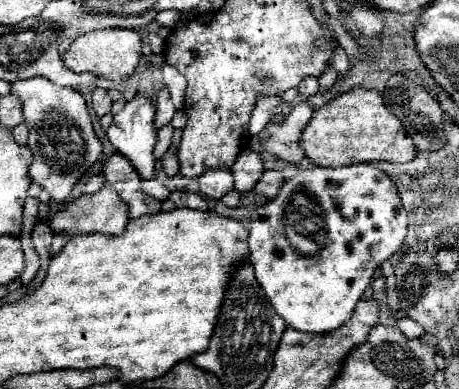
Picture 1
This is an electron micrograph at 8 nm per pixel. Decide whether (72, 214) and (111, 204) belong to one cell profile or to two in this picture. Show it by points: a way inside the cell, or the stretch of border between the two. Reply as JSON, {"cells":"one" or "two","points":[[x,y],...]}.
{"cells":"one","points":[[92,210]]}

